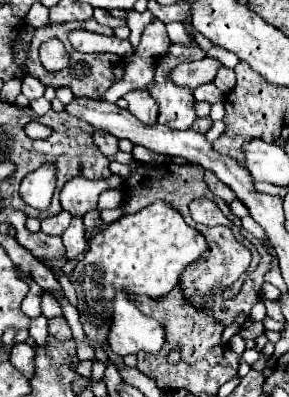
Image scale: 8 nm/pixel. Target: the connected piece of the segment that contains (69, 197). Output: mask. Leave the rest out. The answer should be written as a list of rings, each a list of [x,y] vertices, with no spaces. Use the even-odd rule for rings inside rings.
[[[113,176],[109,180],[99,182],[87,178],[73,178],[61,190],[61,206],[63,210],[81,218],[85,212],[97,208],[97,198],[101,192],[109,188],[121,188],[121,182],[123,182],[121,176]]]

